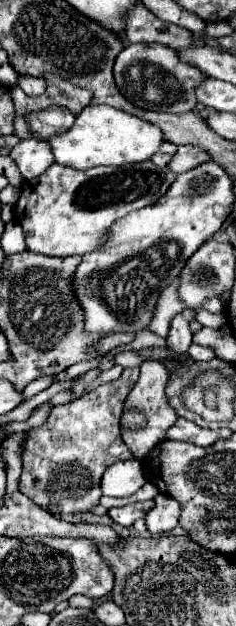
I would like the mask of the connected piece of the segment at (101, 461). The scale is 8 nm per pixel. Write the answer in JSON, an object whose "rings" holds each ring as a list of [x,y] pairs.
{"rings":[[[124,369],[120,379],[104,383],[84,397],[52,409],[46,425],[32,429],[24,441],[20,489],[52,515],[84,513],[98,505],[100,479],[108,465],[130,459],[132,453],[120,437],[118,417],[140,369]]]}

